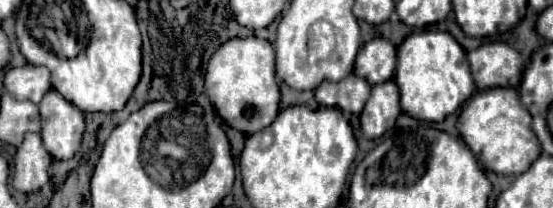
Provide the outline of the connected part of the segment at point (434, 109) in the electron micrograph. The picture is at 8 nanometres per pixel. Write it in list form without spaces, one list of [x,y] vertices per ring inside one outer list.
[[[424,29],[408,35],[398,47],[398,65],[394,81],[400,89],[400,106],[404,113],[420,121],[444,121],[446,115],[454,113],[474,93],[474,81],[468,69],[466,53],[450,33]]]

